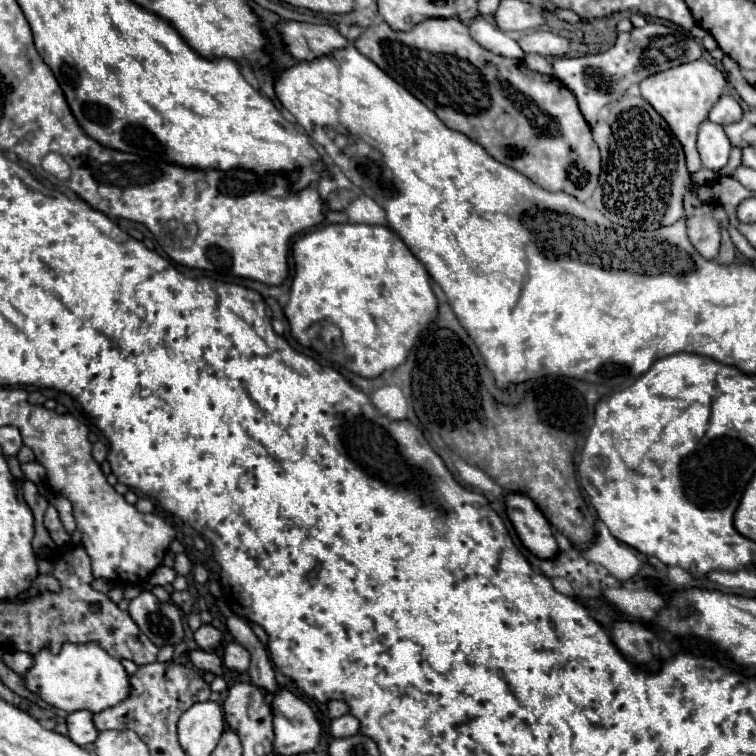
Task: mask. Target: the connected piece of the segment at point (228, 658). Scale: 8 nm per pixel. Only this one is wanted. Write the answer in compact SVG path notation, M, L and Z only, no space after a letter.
M231 642L225 648L225 656L223 656L223 664L229 670L237 670L237 672L247 672L249 670L249 652L245 648L241 648L241 644Z

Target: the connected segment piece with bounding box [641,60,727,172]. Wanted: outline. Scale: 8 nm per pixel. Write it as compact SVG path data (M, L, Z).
M695 60L689 64L681 64L677 68L669 68L665 72L657 72L641 82L641 96L667 120L667 124L673 128L677 140L685 148L689 172L695 172L701 168L701 160L697 156L697 130L707 120L709 110L719 100L723 88L727 86L725 76L721 70L717 70L707 60Z

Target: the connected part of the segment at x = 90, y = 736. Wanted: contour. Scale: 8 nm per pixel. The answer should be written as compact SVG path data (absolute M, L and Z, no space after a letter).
M77 710L67 716L67 730L69 730L69 738L77 746L85 746L97 738L97 730L93 726L91 712L85 712L85 710Z

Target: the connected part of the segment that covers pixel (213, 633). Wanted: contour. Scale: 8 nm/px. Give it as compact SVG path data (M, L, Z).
M203 624L197 632L195 632L195 642L201 650L205 652L215 652L221 644L223 644L223 634L211 626L211 624Z

